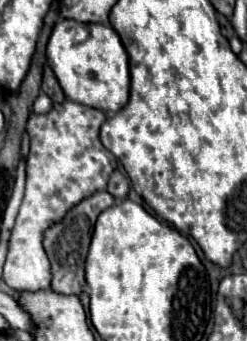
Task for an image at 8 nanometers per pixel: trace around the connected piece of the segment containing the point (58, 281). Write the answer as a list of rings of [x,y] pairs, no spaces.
[[[99,191],[91,197],[87,197],[85,201],[81,201],[79,205],[75,205],[61,223],[55,223],[51,229],[45,231],[45,251],[49,255],[51,269],[53,269],[53,281],[51,281],[53,291],[63,293],[63,295],[81,293],[81,285],[85,283],[85,257],[87,257],[89,243],[91,243],[91,233],[93,233],[95,221],[99,217],[99,213],[109,209],[111,205],[115,205],[115,197],[109,195],[107,191]]]

